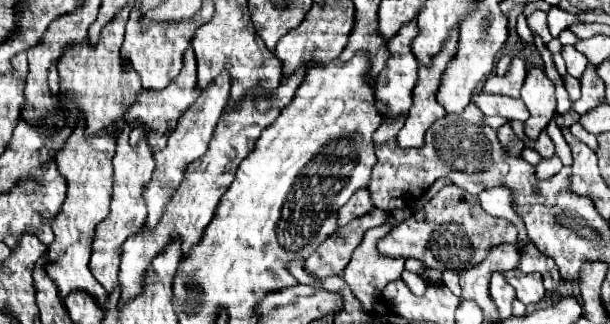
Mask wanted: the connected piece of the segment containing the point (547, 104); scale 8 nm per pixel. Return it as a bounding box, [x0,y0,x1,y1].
[522,67,556,139]

